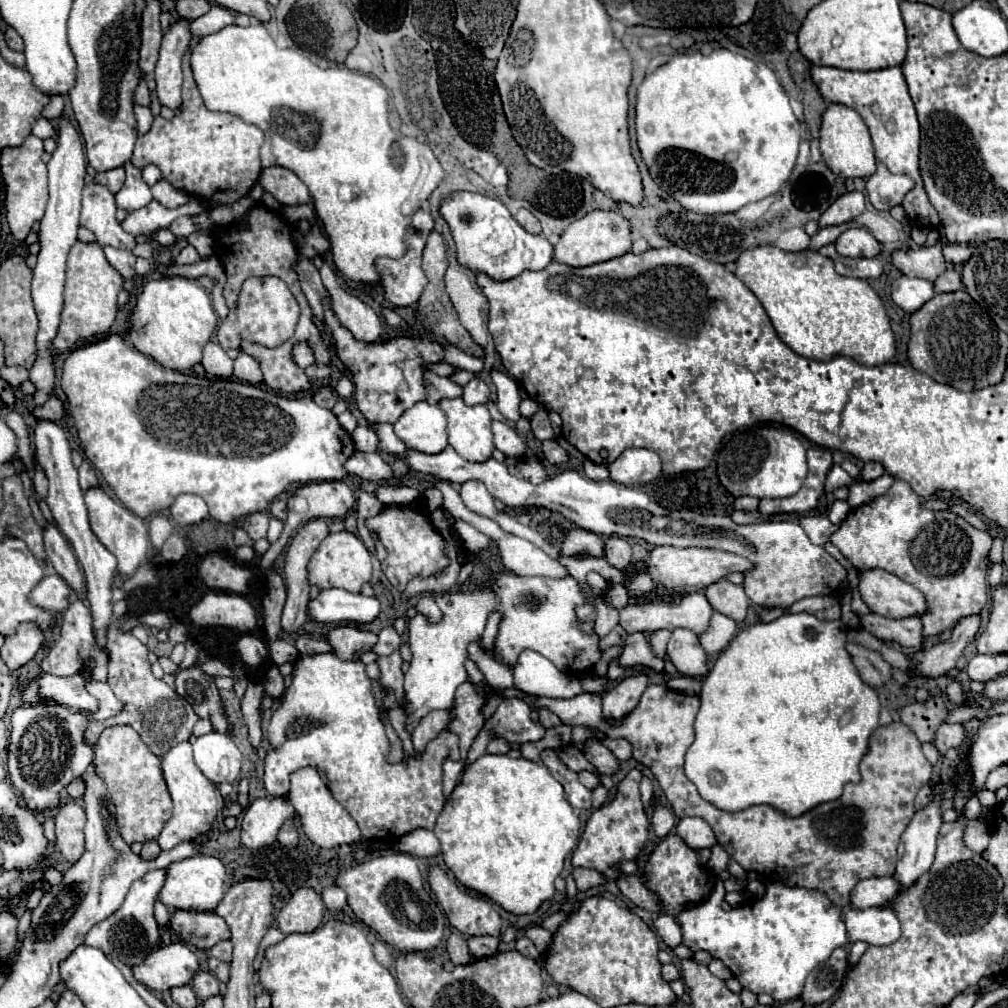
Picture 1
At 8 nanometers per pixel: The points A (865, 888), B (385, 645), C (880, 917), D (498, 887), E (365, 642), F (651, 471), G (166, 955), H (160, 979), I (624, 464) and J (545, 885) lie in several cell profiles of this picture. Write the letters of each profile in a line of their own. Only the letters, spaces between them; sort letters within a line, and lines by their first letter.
A
B
C
D J
E
F I
G H

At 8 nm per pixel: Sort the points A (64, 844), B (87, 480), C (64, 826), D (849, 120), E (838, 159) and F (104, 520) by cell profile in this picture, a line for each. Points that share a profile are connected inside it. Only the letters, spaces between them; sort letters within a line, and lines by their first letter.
A C
B
D E
F

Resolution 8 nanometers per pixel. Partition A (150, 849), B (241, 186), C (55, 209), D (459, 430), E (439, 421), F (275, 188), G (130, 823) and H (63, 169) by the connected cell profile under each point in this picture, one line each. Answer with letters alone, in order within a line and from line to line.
A
B
C H
D
E
F
G

